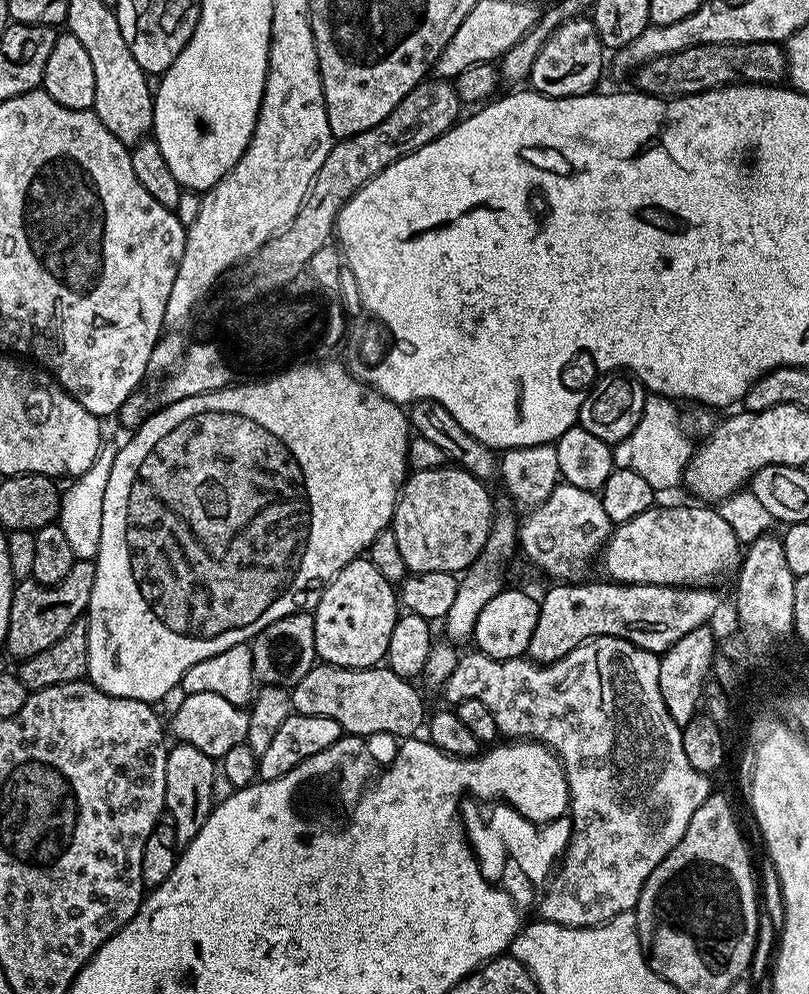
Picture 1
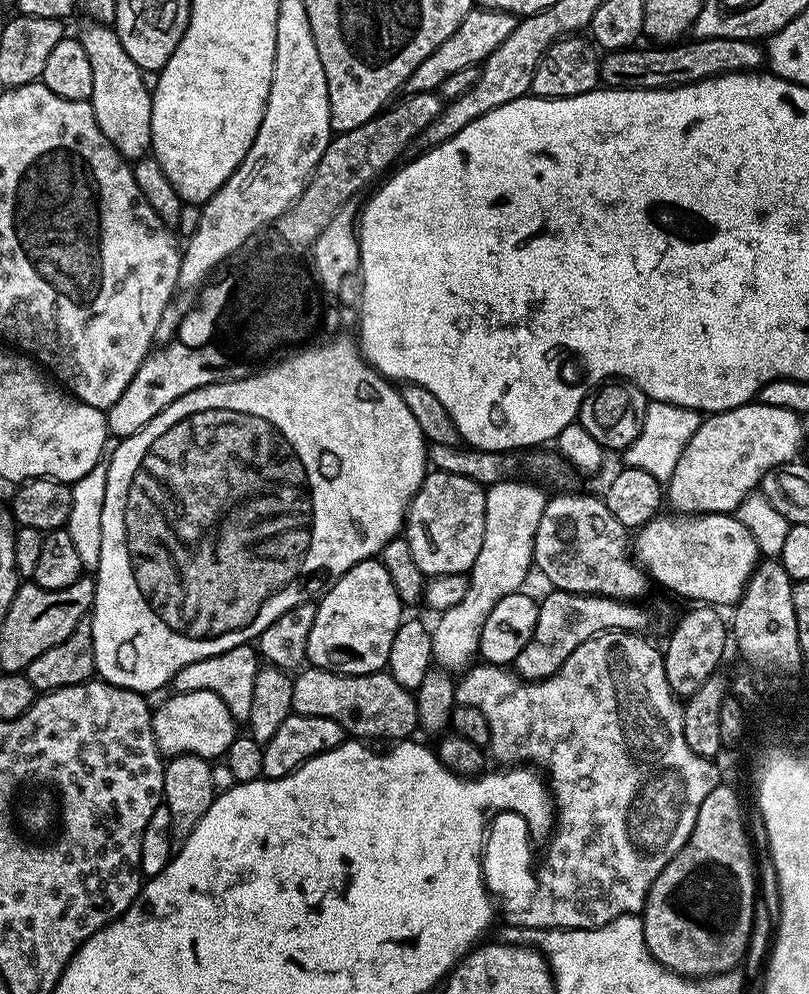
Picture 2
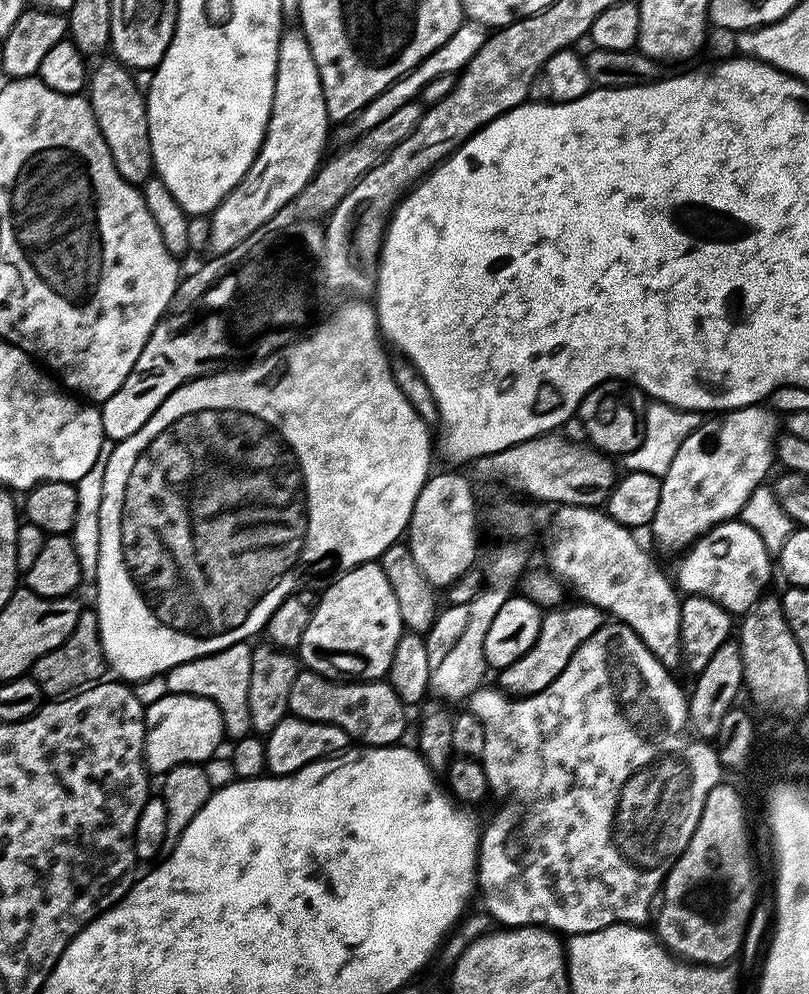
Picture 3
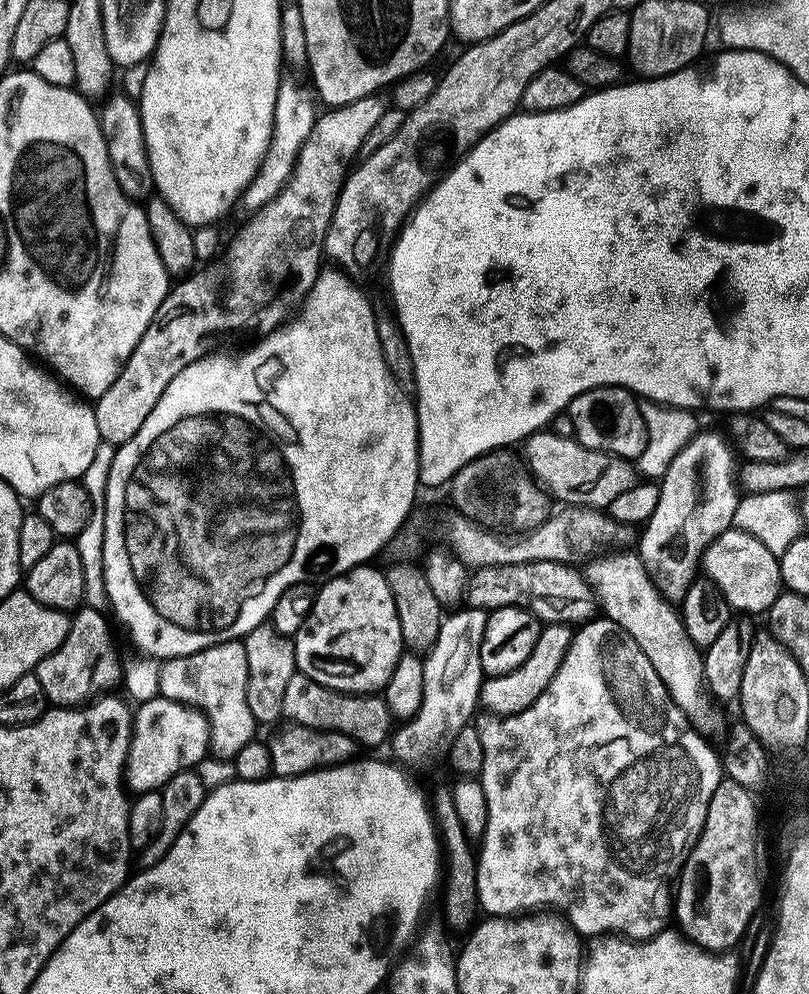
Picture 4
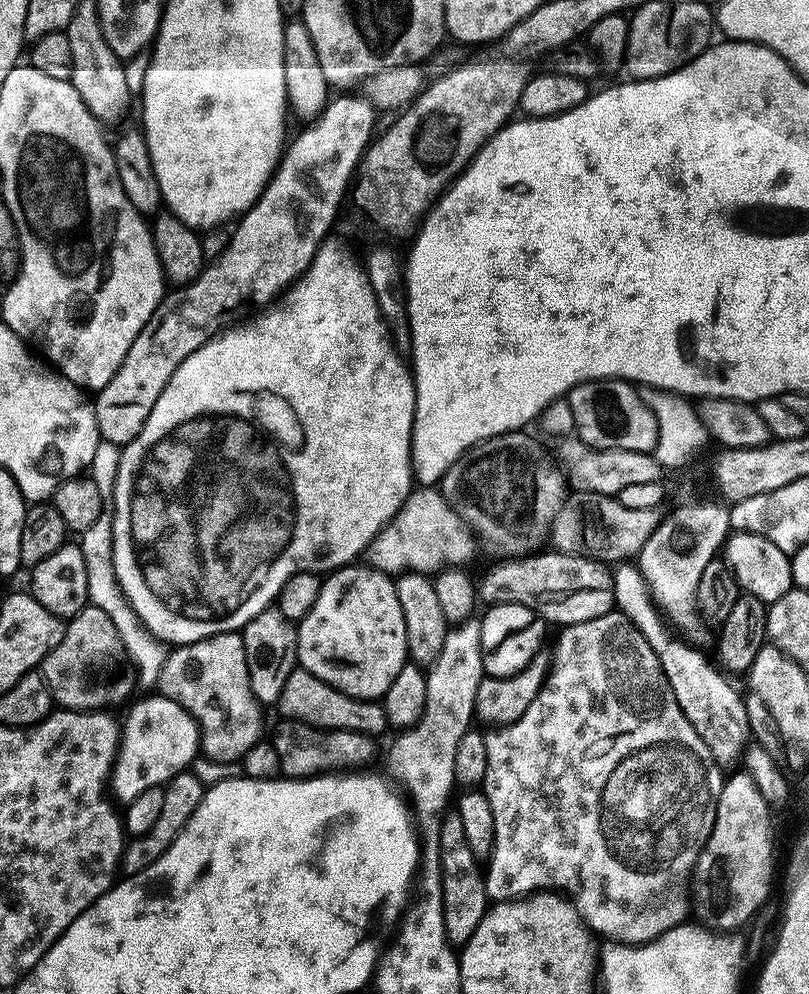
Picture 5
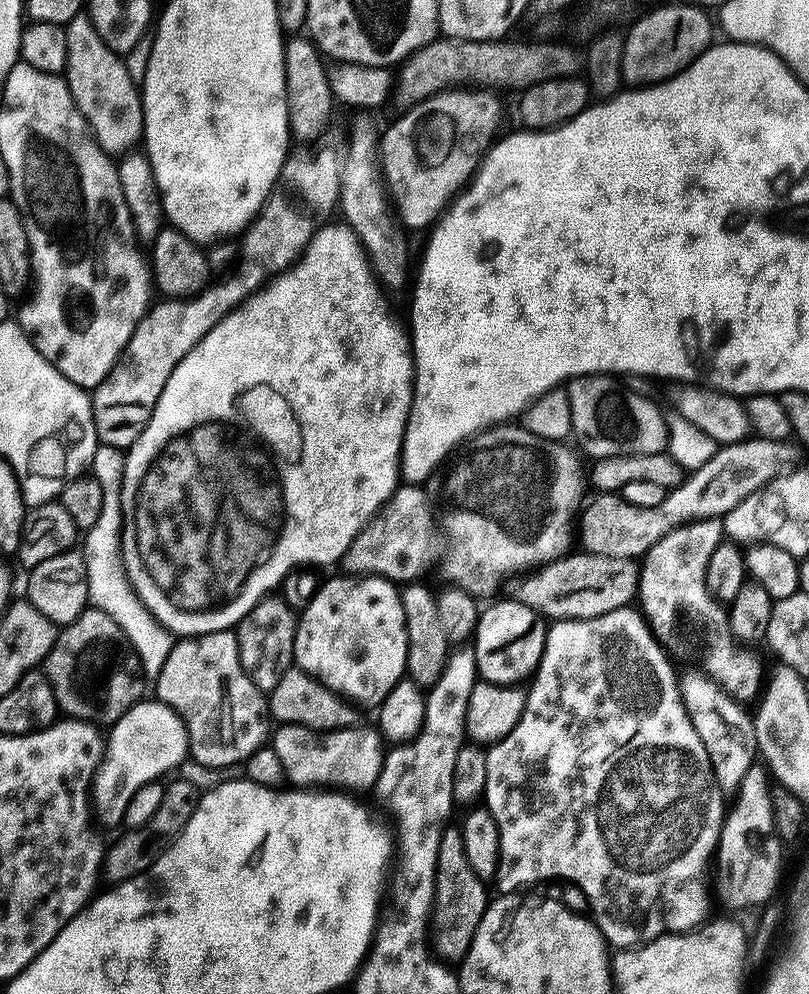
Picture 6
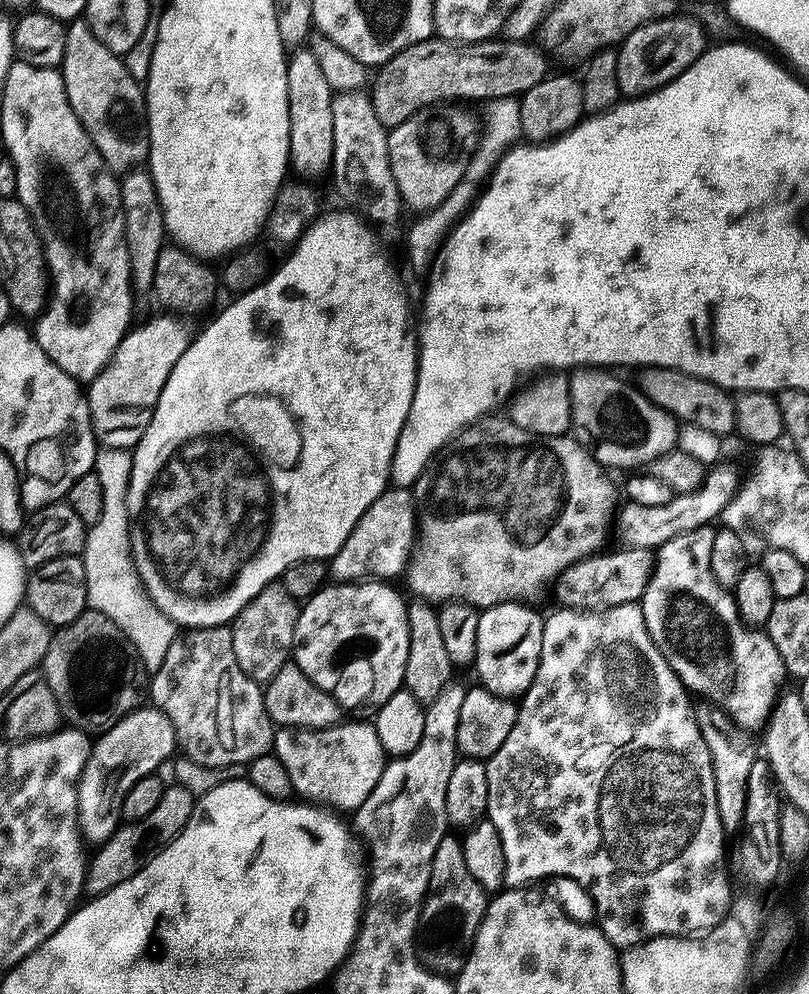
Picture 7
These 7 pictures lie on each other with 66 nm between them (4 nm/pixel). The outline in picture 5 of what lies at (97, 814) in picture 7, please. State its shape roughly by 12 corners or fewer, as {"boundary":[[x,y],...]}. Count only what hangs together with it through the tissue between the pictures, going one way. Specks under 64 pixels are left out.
{"boundary":[[159,694],[122,720],[115,799],[185,771],[200,727]]}

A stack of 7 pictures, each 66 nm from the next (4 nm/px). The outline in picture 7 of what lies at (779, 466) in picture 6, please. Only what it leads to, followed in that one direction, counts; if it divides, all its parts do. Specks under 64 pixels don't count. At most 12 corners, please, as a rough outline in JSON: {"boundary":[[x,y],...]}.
{"boundary":[[717,462],[665,505],[621,503],[624,548],[658,550],[711,525],[735,498],[739,470]]}

